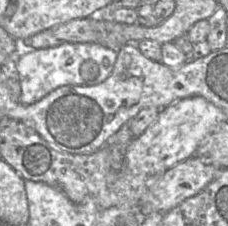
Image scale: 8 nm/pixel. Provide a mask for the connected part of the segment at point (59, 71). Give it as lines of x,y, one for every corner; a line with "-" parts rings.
64,43
59,46
24,53
16,59
21,85
19,101
23,105
38,102
53,90
65,85
94,86
111,74
118,52
97,43

